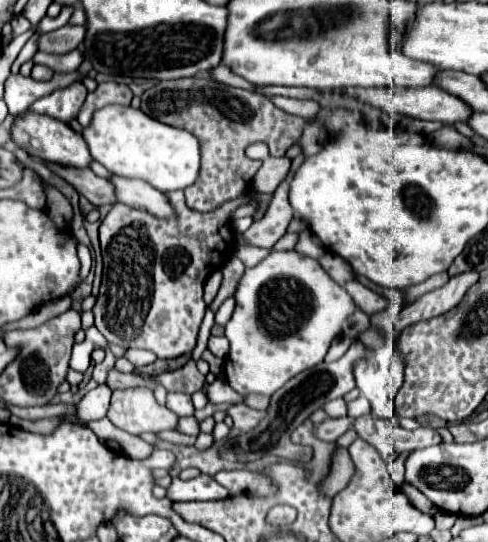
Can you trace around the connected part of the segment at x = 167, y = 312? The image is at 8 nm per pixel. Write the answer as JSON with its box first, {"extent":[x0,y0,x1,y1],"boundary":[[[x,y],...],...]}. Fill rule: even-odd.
{"extent":[94,190,250,358],"boundary":[[[176,190],[170,196],[172,206],[176,206],[176,222],[160,222],[150,214],[140,210],[132,210],[130,206],[116,204],[108,212],[108,216],[100,224],[100,244],[102,244],[102,258],[104,258],[104,278],[100,286],[100,294],[96,300],[94,312],[94,326],[102,332],[108,344],[118,344],[122,348],[146,348],[152,350],[158,358],[180,358],[190,354],[196,348],[198,330],[204,318],[206,304],[202,300],[202,288],[206,278],[220,268],[230,254],[236,250],[236,238],[230,226],[230,212],[246,204],[250,198],[244,196],[240,200],[226,202],[220,206],[216,214],[196,214],[186,208],[184,192]]]}

